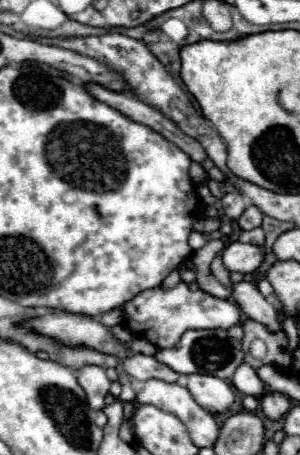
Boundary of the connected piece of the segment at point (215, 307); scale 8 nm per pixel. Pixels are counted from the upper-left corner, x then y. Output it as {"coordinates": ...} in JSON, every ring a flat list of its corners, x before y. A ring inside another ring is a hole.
{"coordinates":[[179,282,173,288,151,288,137,294,133,300,121,306,127,330,131,334,143,336,149,340,155,348,173,348,181,336,191,330,203,330,203,328,221,328,227,330,235,324,239,324,239,306,233,300,221,300,215,298,203,290,191,290,187,282]]}

